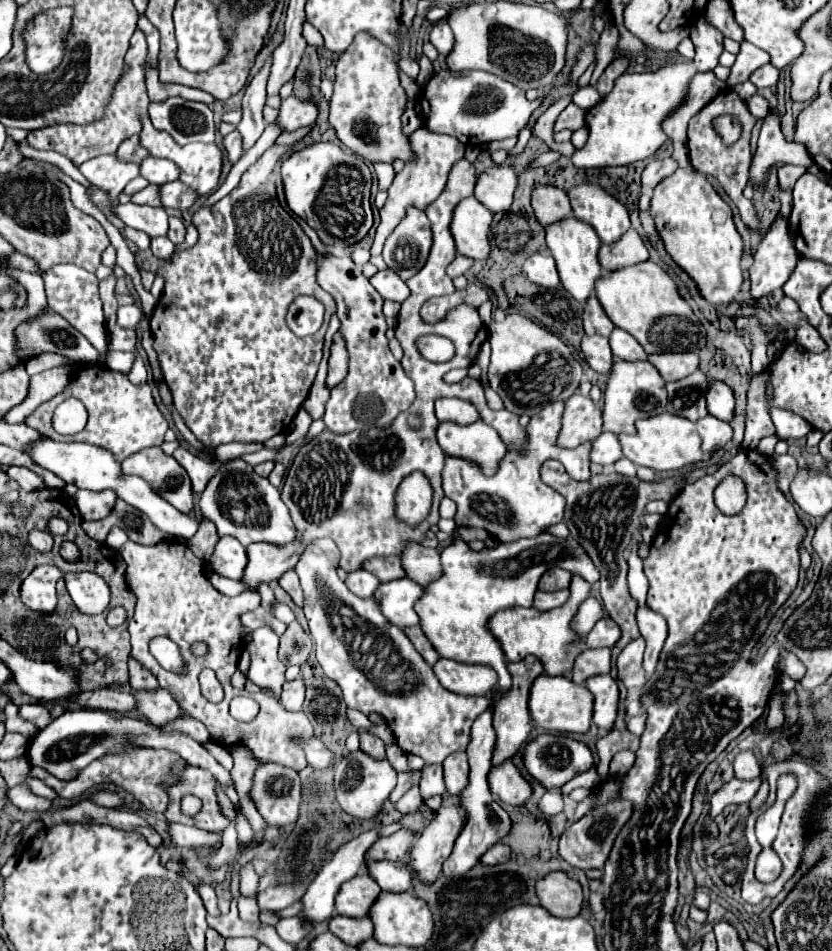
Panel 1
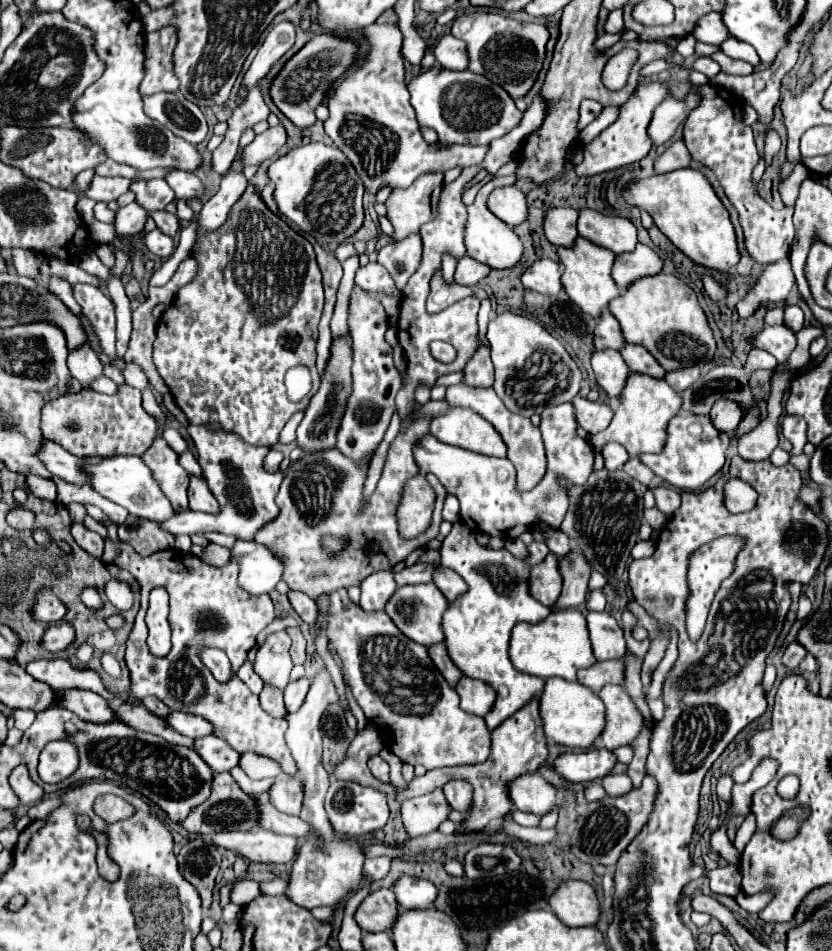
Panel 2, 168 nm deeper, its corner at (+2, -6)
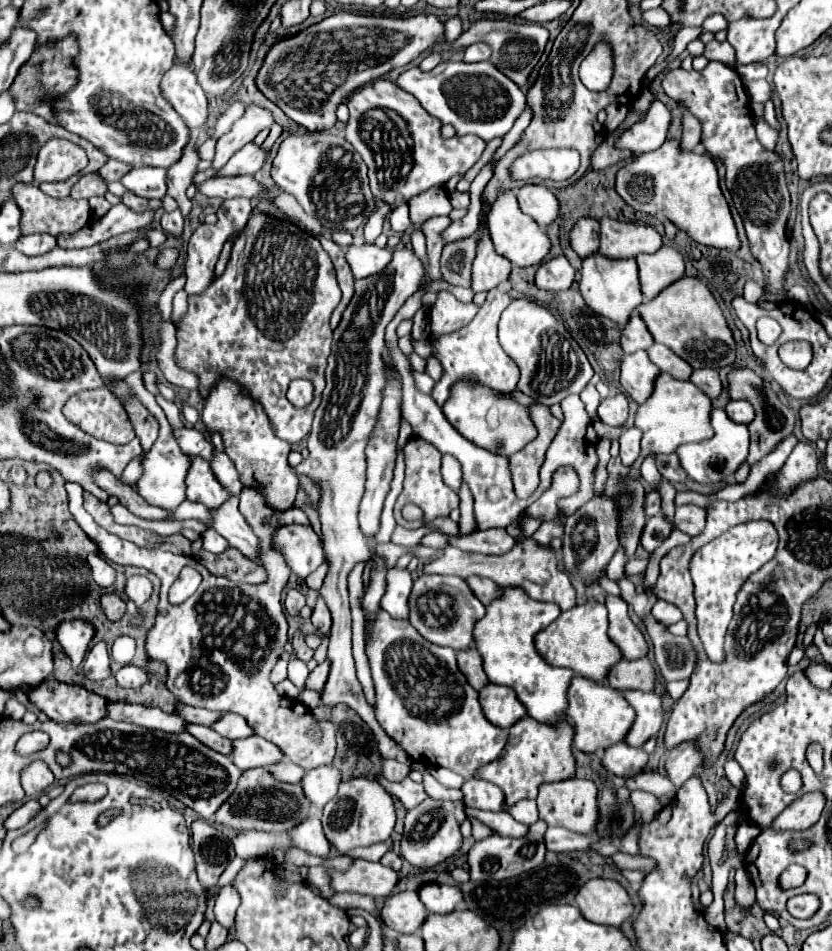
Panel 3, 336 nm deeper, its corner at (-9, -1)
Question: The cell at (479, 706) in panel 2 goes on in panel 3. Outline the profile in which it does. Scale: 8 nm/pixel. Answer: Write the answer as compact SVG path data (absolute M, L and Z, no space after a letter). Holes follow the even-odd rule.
M489 682L479 692L481 708L485 712L485 718L501 728L511 728L519 718L525 716L525 708L517 700L515 692L509 686L499 686Z

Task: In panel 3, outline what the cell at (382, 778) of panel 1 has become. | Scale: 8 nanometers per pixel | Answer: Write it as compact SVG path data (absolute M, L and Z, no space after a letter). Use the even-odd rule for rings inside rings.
M351 778L347 782L341 782L335 798L325 804L321 822L327 840L341 854L345 854L355 846L385 842L391 836L395 826L395 802L379 782L369 778Z

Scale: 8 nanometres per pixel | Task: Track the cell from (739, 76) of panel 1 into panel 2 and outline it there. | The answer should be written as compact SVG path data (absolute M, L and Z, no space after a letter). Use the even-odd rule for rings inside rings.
M722 51L712 53L710 59L714 59L724 73L730 73L730 75L748 75L748 73L752 73L752 65L750 63L740 61L740 59L732 59L732 57L724 55Z

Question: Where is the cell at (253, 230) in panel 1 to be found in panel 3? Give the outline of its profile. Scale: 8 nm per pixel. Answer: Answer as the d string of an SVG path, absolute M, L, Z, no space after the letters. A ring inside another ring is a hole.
M255 212L239 238L235 238L225 272L213 280L203 294L189 296L189 310L177 324L175 362L179 368L197 374L197 390L201 398L207 398L211 388L221 380L237 382L241 390L251 396L251 400L263 406L275 436L289 444L297 444L309 434L313 412L319 406L321 392L325 388L325 368L331 348L329 318L339 300L341 290L335 280L335 270L331 258L321 248L321 242L289 220ZM295 378L305 378L315 388L313 400L305 408L293 406L285 396L289 382Z

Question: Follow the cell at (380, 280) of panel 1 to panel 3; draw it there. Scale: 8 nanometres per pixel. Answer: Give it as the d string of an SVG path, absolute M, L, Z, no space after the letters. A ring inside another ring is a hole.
M353 244L347 248L347 262L355 278L367 278L385 270L393 252L389 248L377 248L375 244Z

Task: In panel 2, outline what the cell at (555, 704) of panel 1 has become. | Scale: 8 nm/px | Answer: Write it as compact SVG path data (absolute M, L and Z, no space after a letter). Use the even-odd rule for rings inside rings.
M550 677L546 681L544 693L540 697L540 715L546 737L570 749L588 749L600 737L606 725L606 707L594 691L590 691L580 683L572 683L556 677Z

